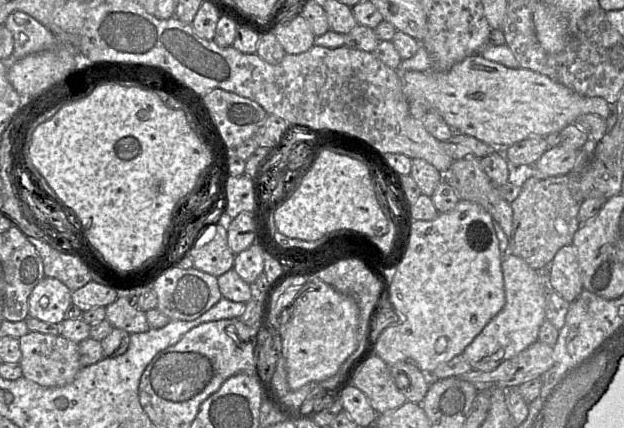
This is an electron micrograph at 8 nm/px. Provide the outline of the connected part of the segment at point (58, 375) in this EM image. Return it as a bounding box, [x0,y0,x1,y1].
[19,331,81,387]

